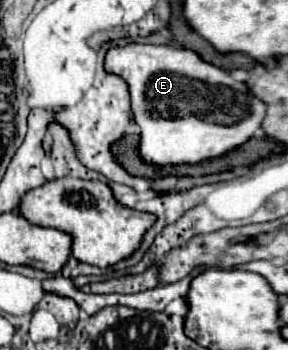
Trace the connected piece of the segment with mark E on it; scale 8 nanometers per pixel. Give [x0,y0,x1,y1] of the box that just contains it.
[105,43,265,165]

